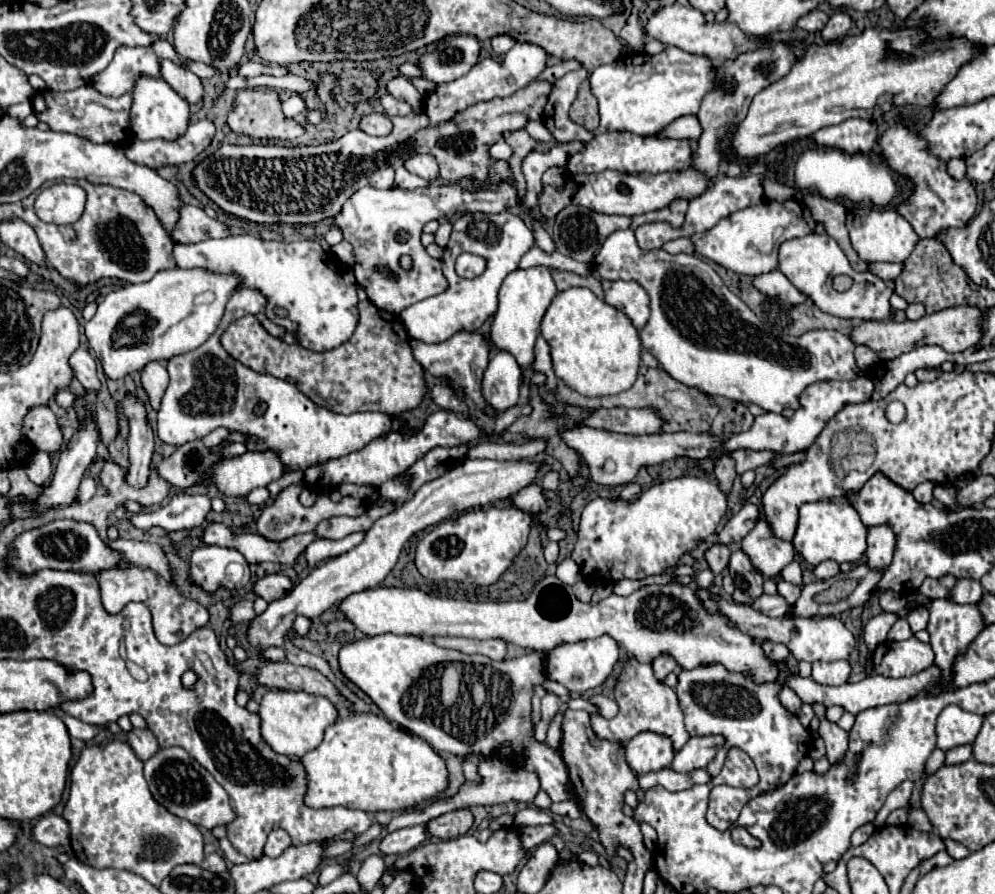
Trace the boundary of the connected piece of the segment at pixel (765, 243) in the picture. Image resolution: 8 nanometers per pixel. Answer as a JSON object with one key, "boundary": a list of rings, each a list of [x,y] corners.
{"boundary":[[[794,200],[778,204],[778,202],[764,202],[760,206],[750,206],[730,214],[728,218],[720,220],[712,230],[692,234],[690,240],[694,244],[694,252],[724,266],[726,270],[758,276],[764,272],[772,272],[778,266],[778,248],[784,240],[806,236],[814,232],[816,222],[808,214],[804,204]]]}

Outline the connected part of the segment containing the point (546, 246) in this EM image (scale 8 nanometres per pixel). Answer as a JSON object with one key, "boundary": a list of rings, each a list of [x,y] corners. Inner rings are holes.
{"boundary":[[[532,220],[532,228],[534,228],[534,238],[536,238],[536,246],[540,248],[540,250],[544,250],[546,254],[552,254],[554,250],[556,250],[556,246],[554,246],[554,242],[552,242],[552,238],[550,238],[550,234],[542,228],[542,224],[538,222],[538,220]]]}

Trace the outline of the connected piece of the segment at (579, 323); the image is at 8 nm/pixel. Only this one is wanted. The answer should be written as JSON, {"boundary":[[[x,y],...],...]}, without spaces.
{"boundary":[[[588,288],[560,292],[544,314],[540,334],[550,344],[556,376],[572,390],[584,396],[608,396],[636,382],[642,350],[638,330],[624,312],[596,298]]]}

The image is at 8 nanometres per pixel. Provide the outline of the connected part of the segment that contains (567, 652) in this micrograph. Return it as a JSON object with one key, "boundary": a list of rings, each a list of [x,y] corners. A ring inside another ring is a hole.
{"boundary":[[[606,634],[600,638],[594,638],[594,640],[572,642],[572,644],[566,642],[564,646],[556,646],[556,650],[548,652],[546,674],[550,680],[566,686],[570,690],[570,694],[584,694],[586,690],[596,688],[610,676],[618,658],[620,658],[620,646],[614,638],[608,638]]]}

